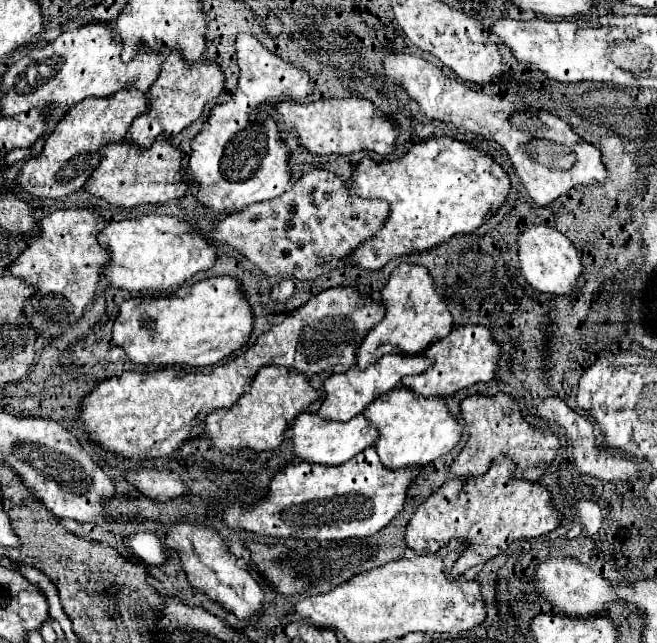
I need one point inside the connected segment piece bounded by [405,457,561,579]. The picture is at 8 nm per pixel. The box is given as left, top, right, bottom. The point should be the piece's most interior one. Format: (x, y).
(491, 511)

